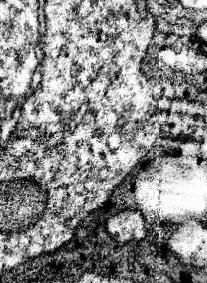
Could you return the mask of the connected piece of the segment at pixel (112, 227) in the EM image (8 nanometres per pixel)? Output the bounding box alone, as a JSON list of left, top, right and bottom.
[106,210,146,244]

